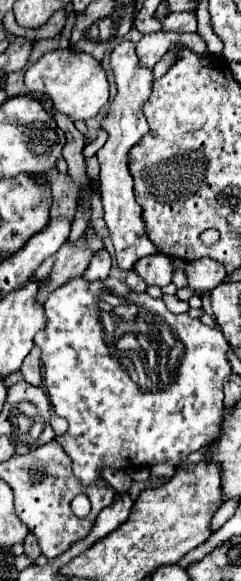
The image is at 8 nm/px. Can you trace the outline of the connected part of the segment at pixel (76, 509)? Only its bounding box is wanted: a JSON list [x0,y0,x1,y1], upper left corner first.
[71,494,91,518]

